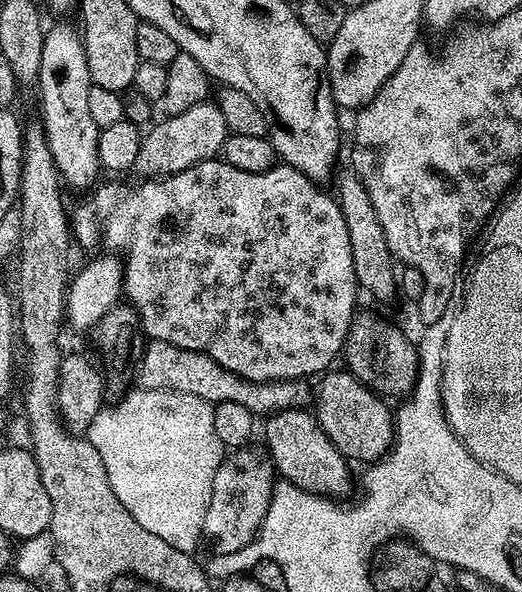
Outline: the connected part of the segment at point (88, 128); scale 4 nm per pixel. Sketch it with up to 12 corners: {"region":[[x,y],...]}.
{"region":[[80,29],[43,34],[37,93],[62,183],[100,179]]}

